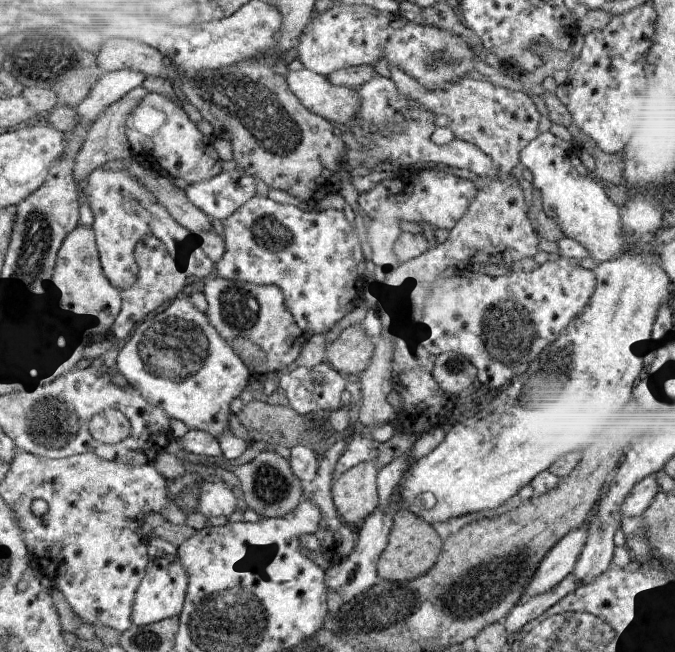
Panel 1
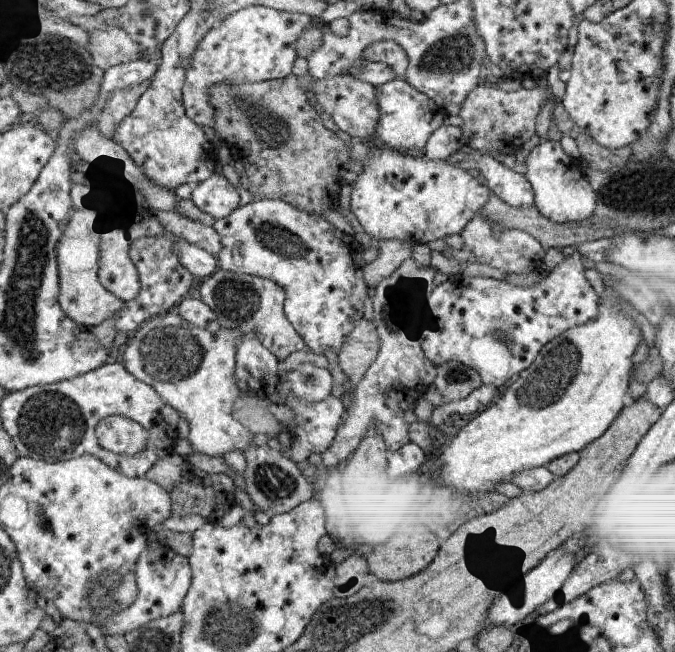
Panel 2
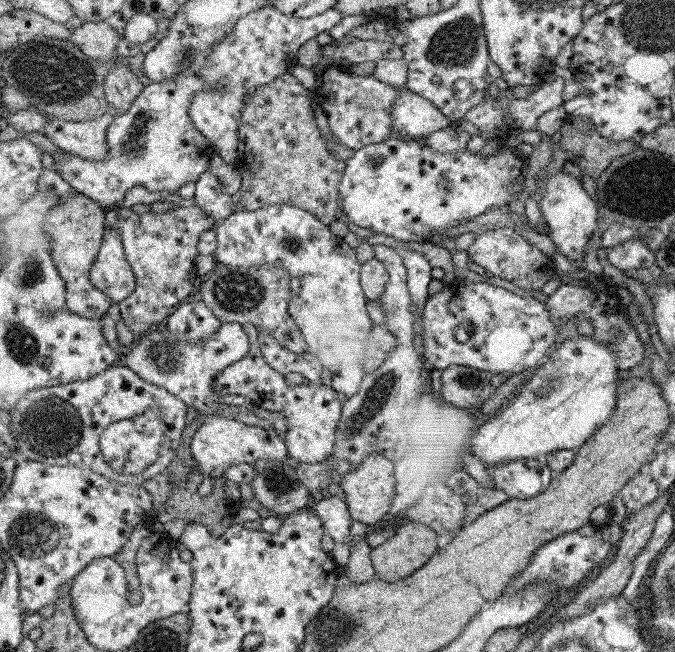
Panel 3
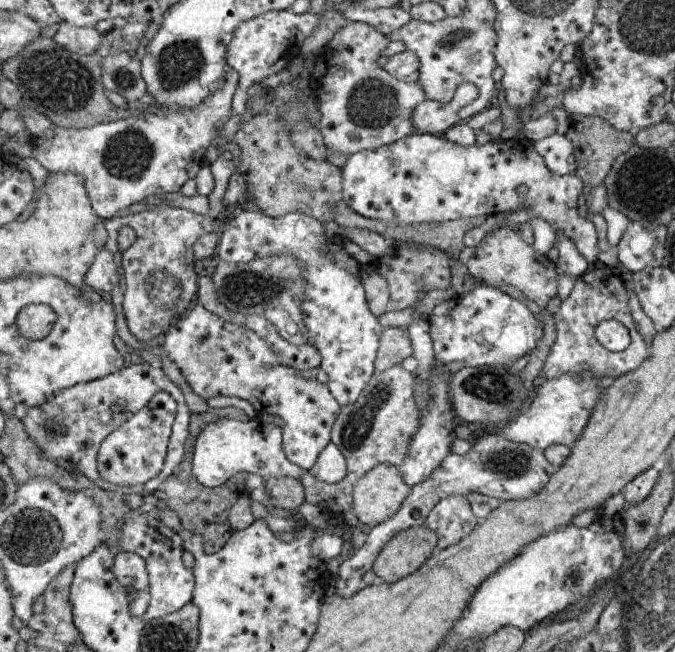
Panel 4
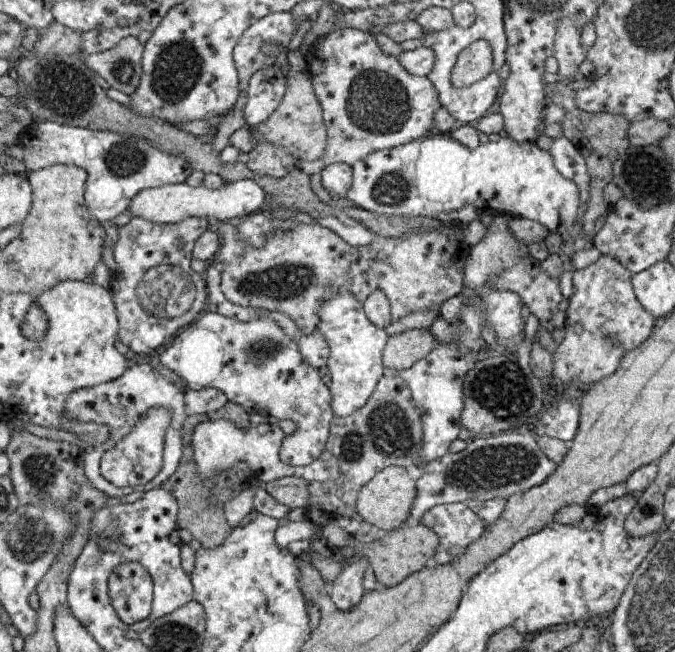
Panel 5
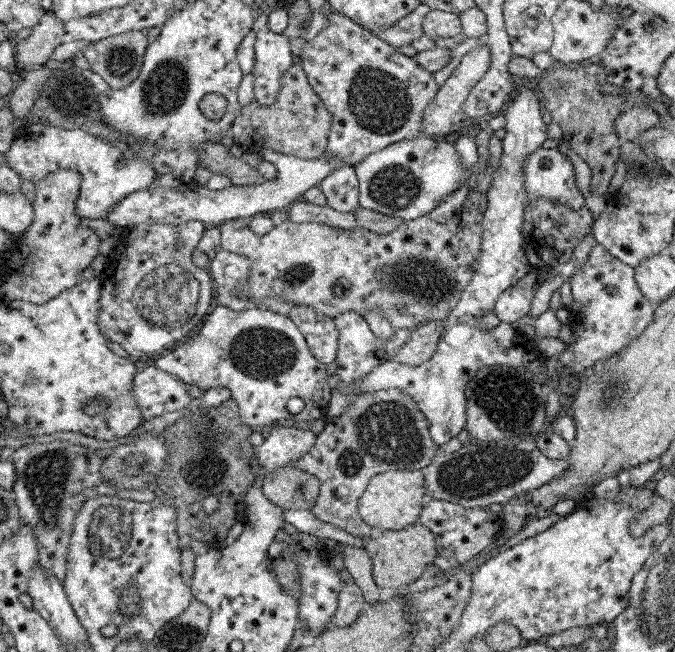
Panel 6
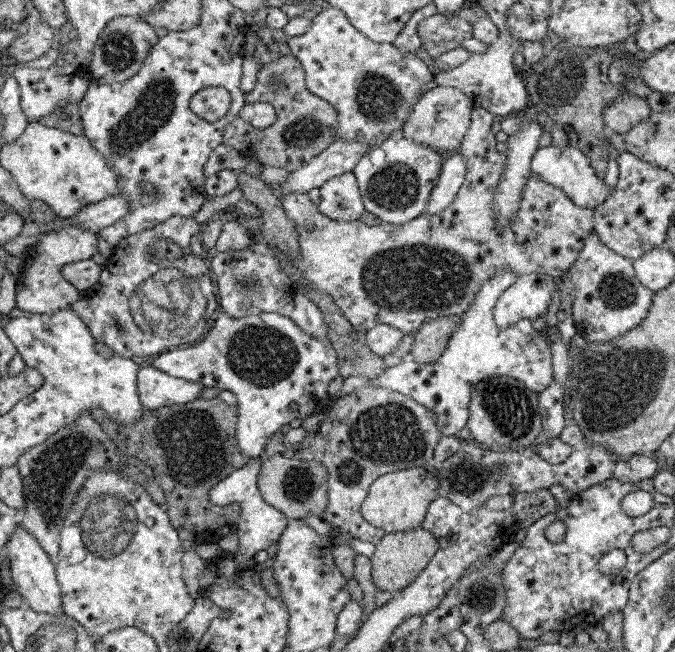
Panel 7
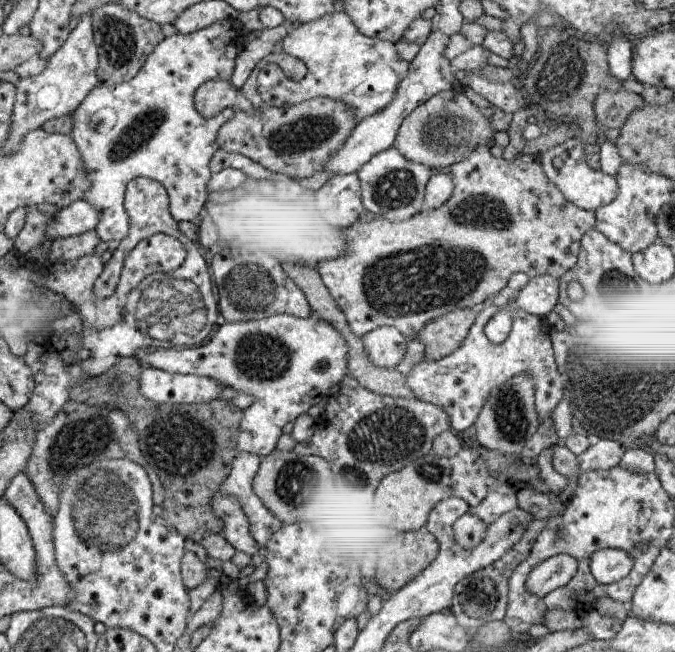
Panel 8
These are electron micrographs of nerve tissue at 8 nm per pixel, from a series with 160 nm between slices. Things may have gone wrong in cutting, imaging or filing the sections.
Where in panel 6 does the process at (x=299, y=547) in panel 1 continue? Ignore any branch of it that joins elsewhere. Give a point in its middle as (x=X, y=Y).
(x=246, y=604)

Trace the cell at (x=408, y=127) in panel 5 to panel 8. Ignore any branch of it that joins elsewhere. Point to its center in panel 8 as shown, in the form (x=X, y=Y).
(x=342, y=64)

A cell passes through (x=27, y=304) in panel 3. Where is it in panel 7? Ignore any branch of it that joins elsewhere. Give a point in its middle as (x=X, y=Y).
(x=61, y=347)

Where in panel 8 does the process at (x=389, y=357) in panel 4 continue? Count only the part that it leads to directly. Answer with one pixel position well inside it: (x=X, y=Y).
(x=442, y=338)

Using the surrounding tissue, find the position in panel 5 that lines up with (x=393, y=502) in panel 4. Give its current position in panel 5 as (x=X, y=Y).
(x=393, y=502)

